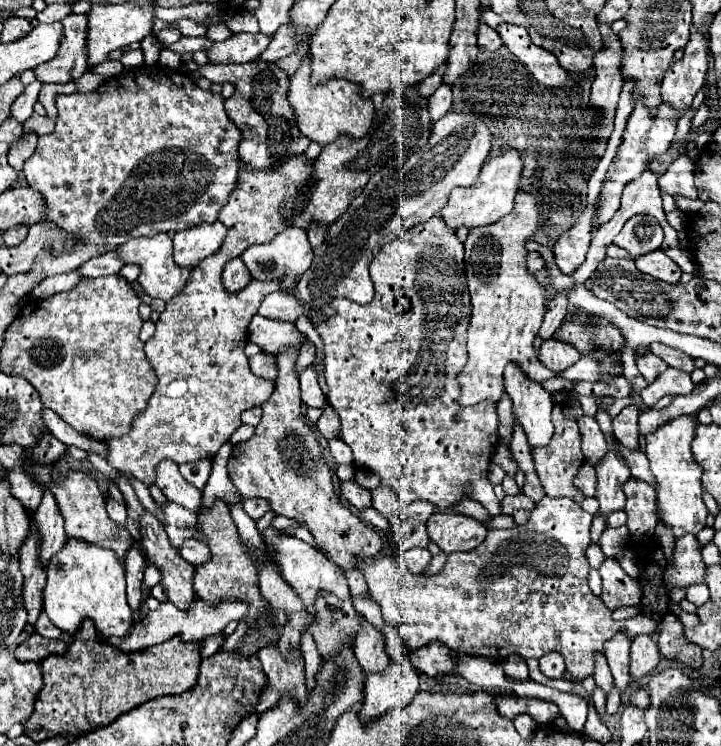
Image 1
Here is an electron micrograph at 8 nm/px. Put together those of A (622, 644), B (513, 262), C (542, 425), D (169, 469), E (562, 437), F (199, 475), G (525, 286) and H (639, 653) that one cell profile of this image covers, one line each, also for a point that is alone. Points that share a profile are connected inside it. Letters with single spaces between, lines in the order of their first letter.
A
B G
C
D
E
F
H

